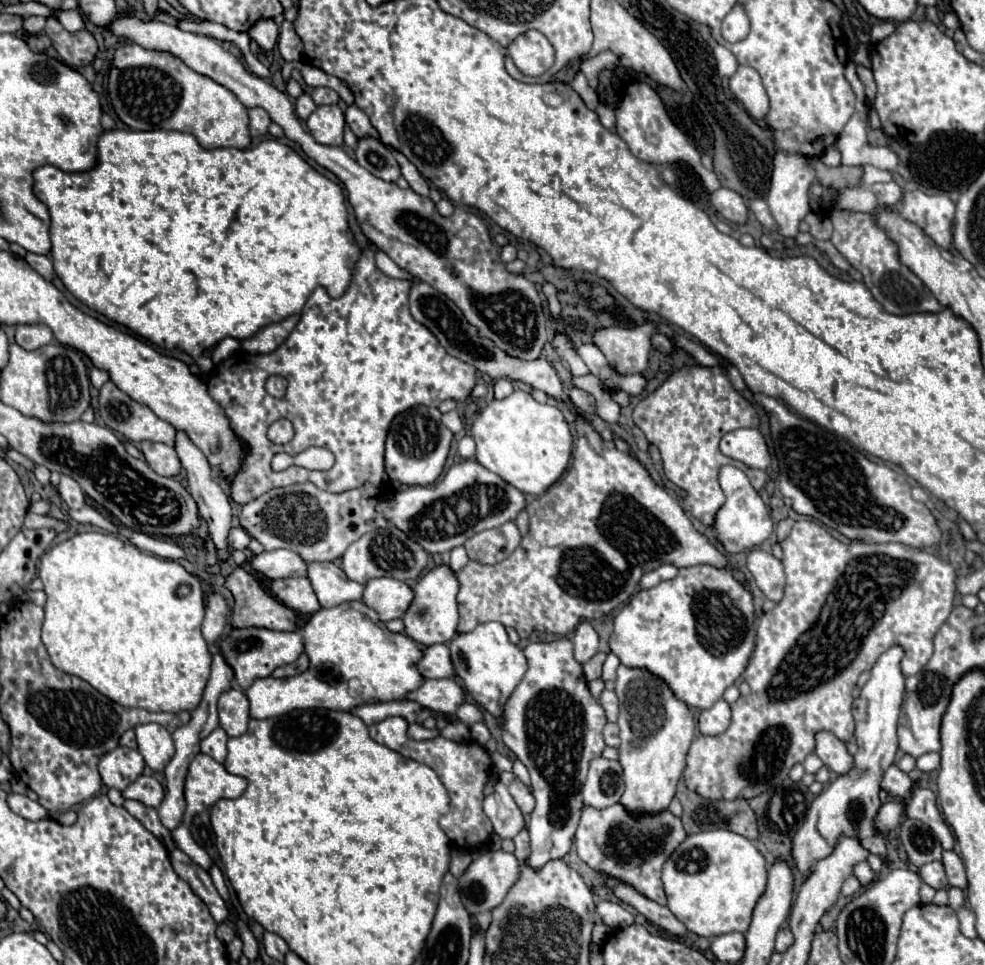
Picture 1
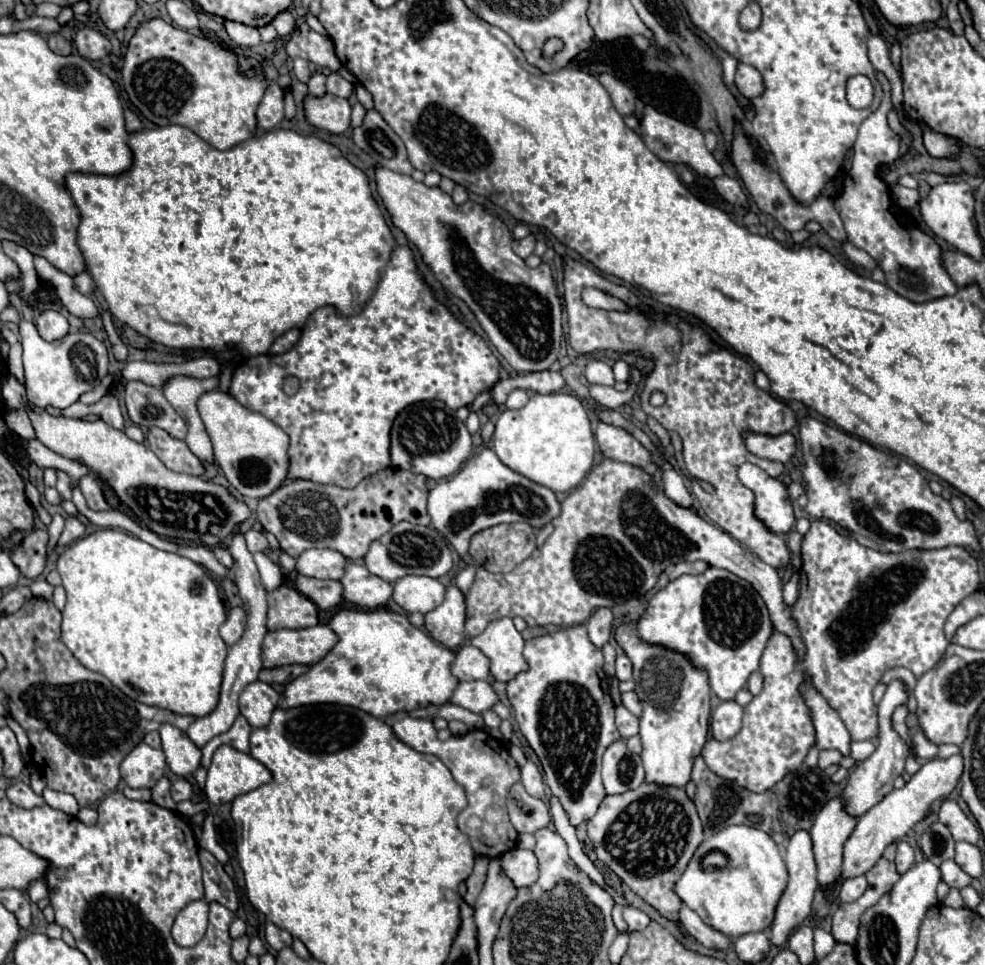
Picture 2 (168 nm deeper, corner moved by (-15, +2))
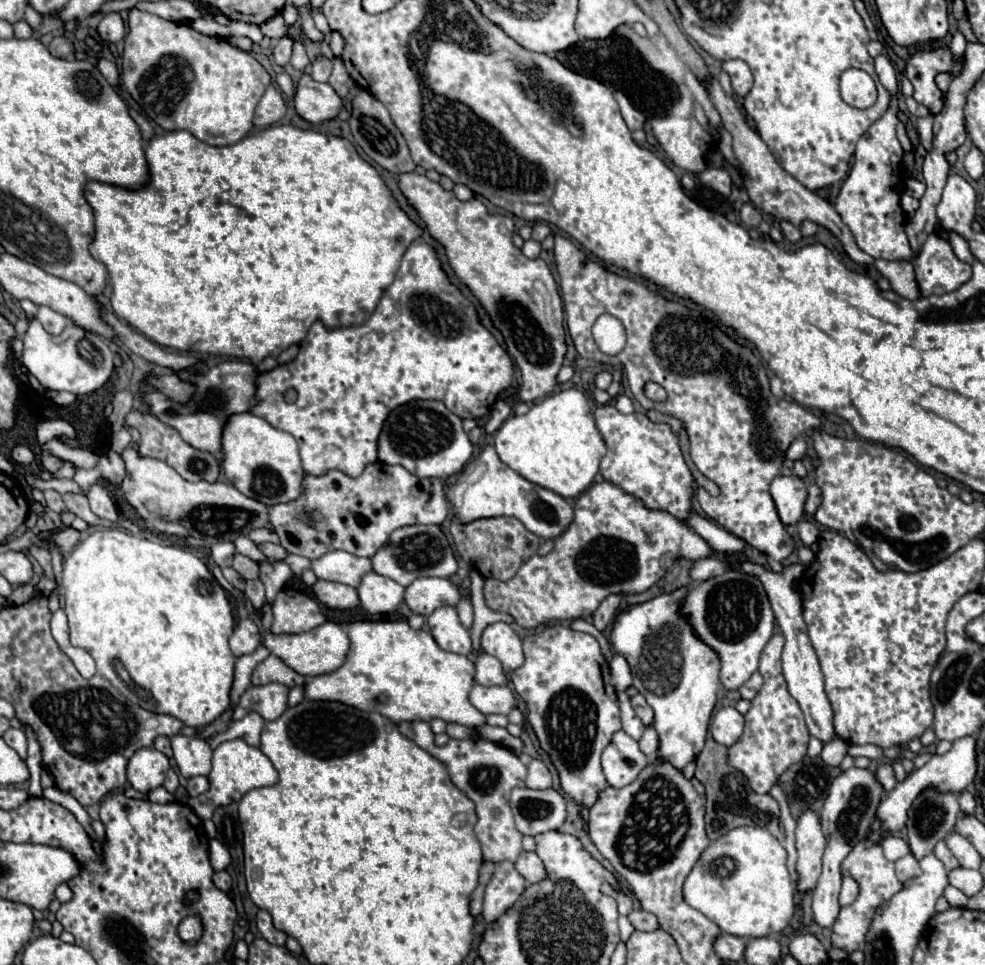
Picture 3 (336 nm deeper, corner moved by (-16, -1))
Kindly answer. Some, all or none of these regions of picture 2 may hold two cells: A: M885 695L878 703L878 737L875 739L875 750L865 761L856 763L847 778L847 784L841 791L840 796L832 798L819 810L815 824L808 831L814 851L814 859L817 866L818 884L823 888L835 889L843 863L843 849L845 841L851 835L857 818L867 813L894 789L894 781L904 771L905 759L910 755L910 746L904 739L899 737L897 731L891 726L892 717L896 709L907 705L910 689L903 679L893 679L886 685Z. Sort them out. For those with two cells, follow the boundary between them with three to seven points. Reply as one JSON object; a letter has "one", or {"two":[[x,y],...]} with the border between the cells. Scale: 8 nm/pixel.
{"A":{"two":[[840,796],[842,808],[850,816],[856,818]]}}

